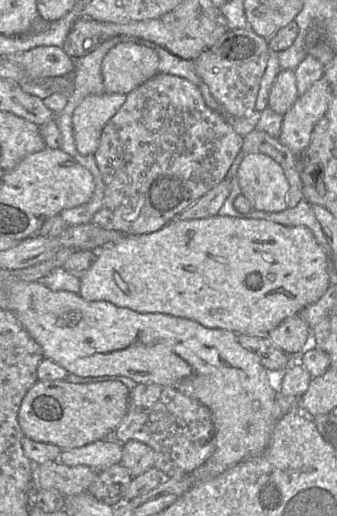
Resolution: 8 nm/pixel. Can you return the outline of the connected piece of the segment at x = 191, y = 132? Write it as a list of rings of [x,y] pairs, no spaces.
[[[158,73],[127,94],[126,101],[104,126],[100,135],[98,147],[94,153],[97,166],[105,184],[102,205],[94,214],[92,222],[105,229],[118,230],[125,235],[137,235],[154,232],[175,219],[176,215],[195,203],[213,187],[219,184],[231,167],[236,155],[243,145],[243,136],[217,112],[209,108],[199,88],[189,80],[175,75]]]

